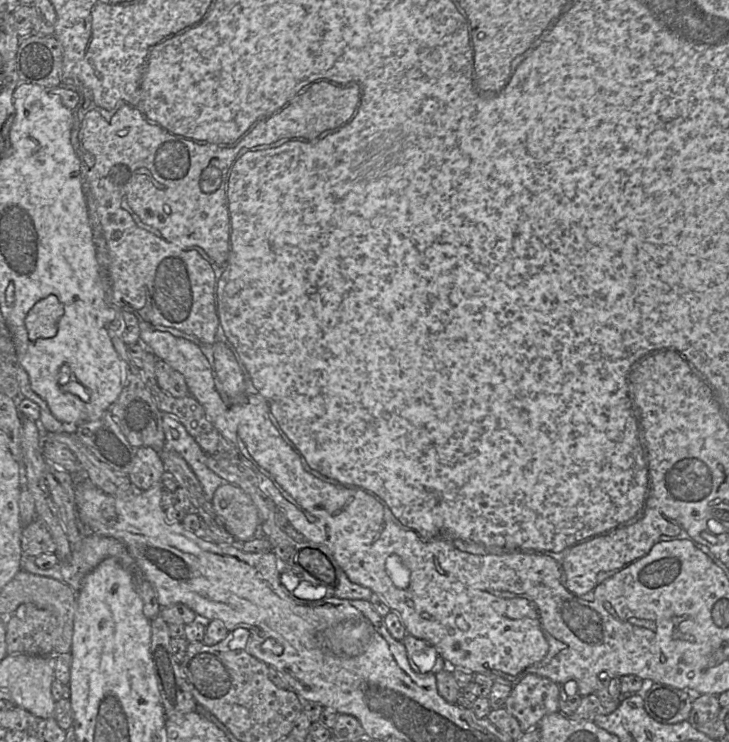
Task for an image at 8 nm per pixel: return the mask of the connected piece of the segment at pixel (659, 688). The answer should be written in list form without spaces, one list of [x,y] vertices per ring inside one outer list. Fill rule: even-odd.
[[[648,683],[642,695],[649,716],[665,724],[686,721],[694,700],[692,693],[661,683]]]

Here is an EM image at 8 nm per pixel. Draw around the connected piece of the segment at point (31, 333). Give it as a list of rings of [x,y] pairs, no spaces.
[[[55,295],[36,303],[25,319],[29,339],[51,338],[57,333],[57,323],[63,315],[63,305]]]

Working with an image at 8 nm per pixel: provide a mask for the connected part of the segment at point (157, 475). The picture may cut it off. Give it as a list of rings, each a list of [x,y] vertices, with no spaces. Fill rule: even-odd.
[[[151,447],[136,449],[128,478],[138,491],[145,491],[161,481],[165,472],[159,454]]]

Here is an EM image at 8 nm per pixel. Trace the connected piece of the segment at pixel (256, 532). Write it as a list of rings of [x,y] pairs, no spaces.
[[[223,483],[216,489],[211,503],[236,544],[263,537],[257,507],[238,486]]]

